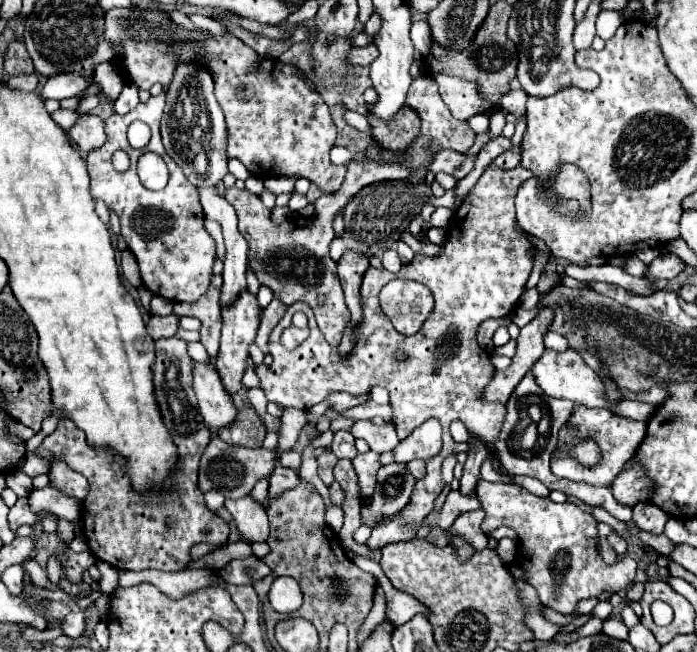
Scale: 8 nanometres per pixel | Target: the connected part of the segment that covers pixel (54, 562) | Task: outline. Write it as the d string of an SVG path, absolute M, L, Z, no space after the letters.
M52 555L52 557L50 557L50 561L48 561L48 565L46 565L46 571L48 571L48 579L50 579L52 583L58 583L58 581L60 581L64 569L62 569L62 561L60 561L58 555Z

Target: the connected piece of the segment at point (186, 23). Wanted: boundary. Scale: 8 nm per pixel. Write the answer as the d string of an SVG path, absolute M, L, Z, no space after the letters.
M173 10L171 12L168 12L168 16L170 17L170 19L172 19L172 21L174 21L174 23L176 23L177 25L182 25L182 27L186 27L186 29L198 29L200 31L203 31L202 29L196 27L190 21L187 15L185 15L181 11Z

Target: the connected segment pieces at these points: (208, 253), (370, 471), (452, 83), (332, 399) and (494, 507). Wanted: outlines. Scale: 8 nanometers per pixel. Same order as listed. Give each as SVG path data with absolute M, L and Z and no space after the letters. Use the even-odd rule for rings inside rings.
M164 93L158 97L150 97L148 103L140 103L134 111L126 115L112 113L106 119L106 143L100 149L92 149L86 157L88 173L90 173L90 193L96 199L102 199L110 211L114 211L122 225L122 237L128 243L128 249L134 253L144 287L148 287L154 295L160 295L168 301L186 301L194 303L208 289L212 279L212 265L216 259L216 241L204 229L204 211L200 205L198 189L188 183L182 169L164 153L164 145L160 141L160 117L164 109ZM132 121L144 121L152 129L152 139L146 147L134 149L126 139L126 129ZM122 149L130 155L130 169L120 173L112 165L112 155ZM154 151L158 153L170 171L170 181L160 191L150 191L140 185L136 175L136 161L142 153Z
M366 451L366 453L358 453L352 459L354 471L358 475L358 487L360 487L360 497L368 499L372 497L374 489L376 489L376 473L382 467L380 463L380 453L376 451Z
M440 75L440 77L436 77L436 83L440 87L440 97L452 111L452 117L456 117L460 121L466 121L478 113L492 115L496 111L496 109L488 111L484 101L480 101L480 97L476 97L476 85L472 85L470 81L460 81L458 77Z
M340 391L328 393L328 397L326 397L326 403L330 403L330 409L334 409L334 411L338 411L338 413L342 413L342 411L358 405L360 401L362 401L360 397L352 397L352 395Z
M480 479L476 497L486 511L482 531L492 533L496 527L506 525L518 533L518 549L524 561L518 561L528 573L528 583L536 587L540 601L564 615L576 609L580 599L602 597L602 593L618 593L626 589L636 575L638 563L632 557L616 559L608 565L598 549L596 519L582 511L578 505L564 501L554 503L548 497L536 497L524 487L514 483L490 483Z

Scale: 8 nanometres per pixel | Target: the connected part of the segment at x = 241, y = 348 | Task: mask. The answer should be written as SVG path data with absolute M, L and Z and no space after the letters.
M248 289L240 291L240 295L236 297L236 301L232 301L230 305L222 305L222 337L220 337L220 351L218 357L214 361L222 385L224 389L234 397L240 389L242 389L242 377L246 373L248 367L248 357L250 357L250 345L256 341L256 331L260 325L260 305L254 293L250 293Z

